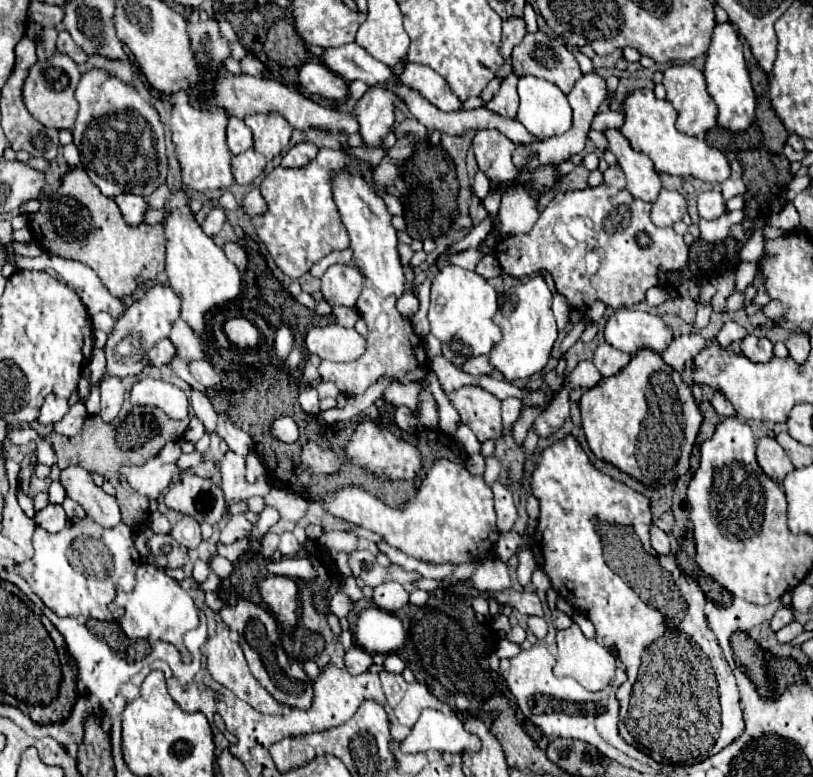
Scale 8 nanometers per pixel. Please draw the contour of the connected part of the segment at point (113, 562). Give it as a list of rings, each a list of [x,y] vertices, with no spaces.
[[[69,519],[59,533],[47,533],[37,527],[33,535],[35,555],[17,565],[15,571],[31,585],[35,595],[59,617],[83,617],[115,621],[109,613],[109,605],[117,597],[117,581],[111,575],[113,569],[137,567],[139,553],[133,547],[131,531],[125,523],[111,529],[99,527],[93,519]]]

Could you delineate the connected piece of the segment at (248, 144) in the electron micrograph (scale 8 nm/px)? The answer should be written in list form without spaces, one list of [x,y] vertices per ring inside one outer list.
[[[229,117],[227,123],[227,145],[233,155],[239,155],[253,147],[253,135],[251,129],[237,117]]]

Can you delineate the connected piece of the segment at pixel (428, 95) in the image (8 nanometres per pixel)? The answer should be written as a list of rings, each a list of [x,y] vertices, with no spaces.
[[[407,63],[399,79],[405,85],[417,89],[427,101],[431,101],[441,111],[459,111],[463,107],[463,101],[451,91],[451,87],[447,87],[447,81],[425,65]]]

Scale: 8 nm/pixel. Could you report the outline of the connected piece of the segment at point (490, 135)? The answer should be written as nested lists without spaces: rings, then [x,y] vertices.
[[[483,129],[475,133],[473,139],[475,159],[479,169],[491,181],[491,191],[483,199],[483,205],[489,211],[489,215],[499,211],[501,195],[505,193],[507,187],[515,185],[515,179],[519,179],[519,171],[511,163],[513,147],[515,143],[495,129]]]

